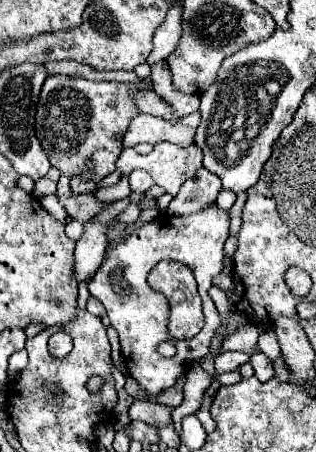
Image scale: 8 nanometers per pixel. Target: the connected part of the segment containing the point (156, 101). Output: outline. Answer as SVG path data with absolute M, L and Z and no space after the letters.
M149 89L149 91L135 91L133 97L135 97L135 103L137 103L139 111L163 117L163 119L167 119L171 123L179 123L181 121L181 117L175 117L173 109L153 89Z

